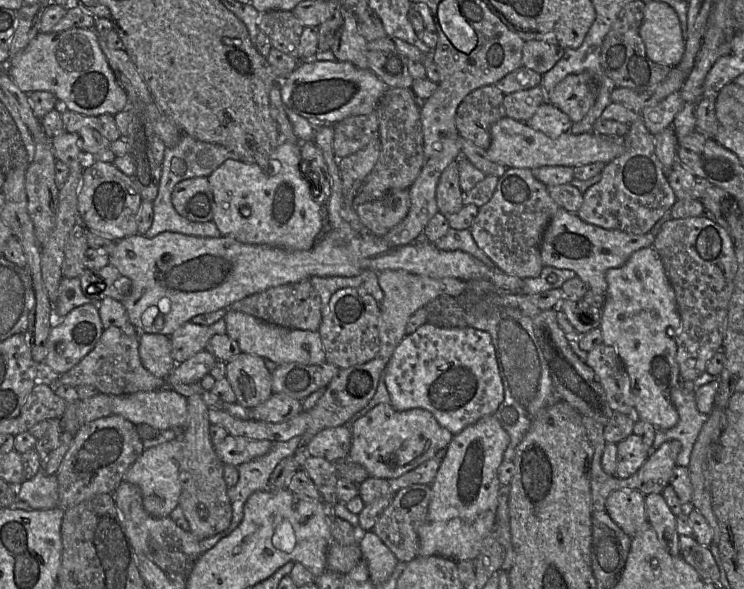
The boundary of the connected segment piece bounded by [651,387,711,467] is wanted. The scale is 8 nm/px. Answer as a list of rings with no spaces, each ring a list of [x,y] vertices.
[[[679,387],[673,389],[671,401],[679,414],[679,421],[670,429],[656,431],[651,451],[658,449],[665,441],[678,440],[681,443],[681,450],[676,465],[688,467],[694,444],[711,412],[701,413],[697,409],[695,392],[683,392]]]

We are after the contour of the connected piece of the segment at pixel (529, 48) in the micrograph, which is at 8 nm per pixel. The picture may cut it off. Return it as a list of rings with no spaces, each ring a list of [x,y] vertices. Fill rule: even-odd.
[[[525,41],[522,50],[522,66],[544,74],[562,58],[564,50],[565,48],[546,41]]]

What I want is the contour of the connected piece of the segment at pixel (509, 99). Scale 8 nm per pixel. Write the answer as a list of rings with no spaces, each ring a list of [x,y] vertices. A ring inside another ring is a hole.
[[[540,86],[506,94],[503,99],[505,116],[525,123],[543,102],[544,91]]]

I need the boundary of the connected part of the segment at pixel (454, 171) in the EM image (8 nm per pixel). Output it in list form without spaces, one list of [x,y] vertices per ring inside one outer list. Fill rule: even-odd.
[[[454,160],[442,172],[436,187],[438,212],[444,216],[459,212],[464,206],[463,191],[459,185],[458,160]]]

